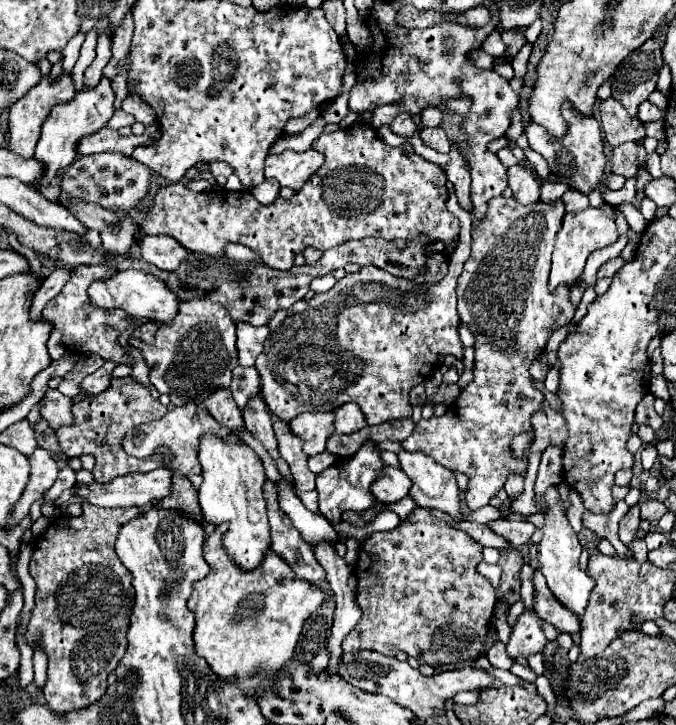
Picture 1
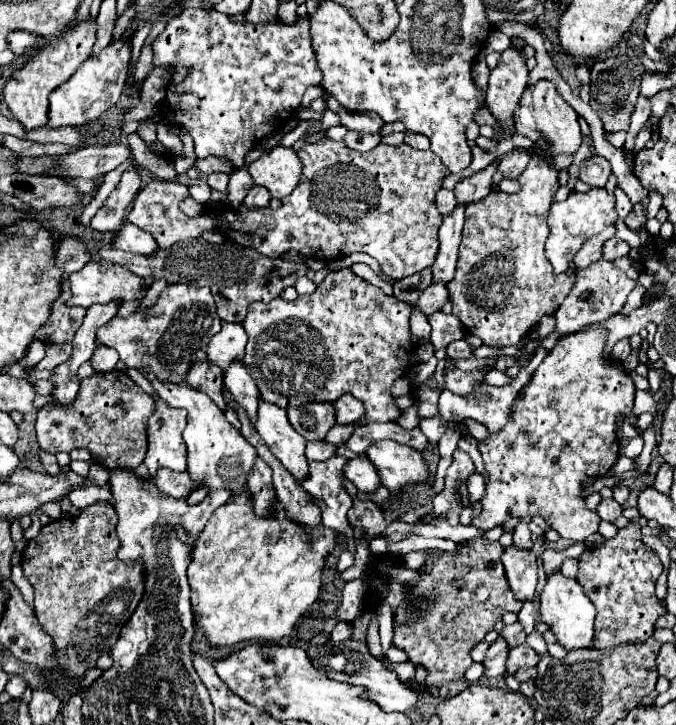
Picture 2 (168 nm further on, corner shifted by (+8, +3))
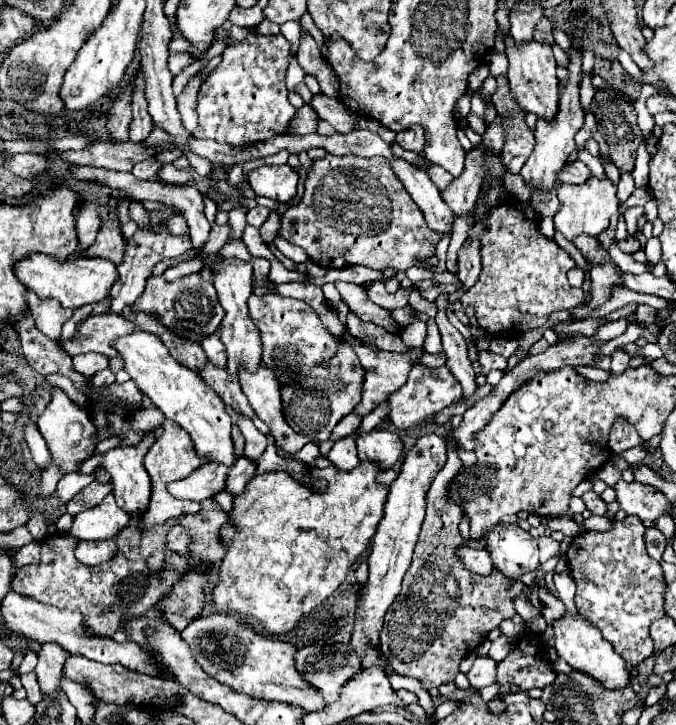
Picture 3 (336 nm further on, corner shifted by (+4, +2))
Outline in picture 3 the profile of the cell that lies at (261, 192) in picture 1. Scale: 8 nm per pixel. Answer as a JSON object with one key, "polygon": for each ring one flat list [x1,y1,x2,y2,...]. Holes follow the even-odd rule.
{"polygon":[[254,206,254,208,250,208,248,210,248,214,246,214,246,220,248,220,248,224,252,224,252,226,256,226,256,228,260,228,262,224,264,224,264,220,268,218,268,208,264,208,264,206]]}

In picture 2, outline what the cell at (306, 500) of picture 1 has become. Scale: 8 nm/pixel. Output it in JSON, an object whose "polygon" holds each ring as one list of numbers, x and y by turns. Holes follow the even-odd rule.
{"polygon":[[158,403,154,415,148,419,148,451,144,465,150,475,156,475,160,467,186,471,186,445,182,441,184,427,184,409,172,409,166,403]]}

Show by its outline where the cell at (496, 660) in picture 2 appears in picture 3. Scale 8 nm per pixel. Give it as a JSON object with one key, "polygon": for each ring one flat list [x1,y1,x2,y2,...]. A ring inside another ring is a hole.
{"polygon":[[478,656,474,660,474,666,466,674,470,680,470,686,476,690,482,690,484,686,496,682,496,662,490,656]]}

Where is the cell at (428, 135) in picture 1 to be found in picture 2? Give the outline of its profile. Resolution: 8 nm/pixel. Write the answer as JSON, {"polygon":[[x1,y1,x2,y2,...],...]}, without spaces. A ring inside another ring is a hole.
{"polygon":[[406,131,404,143,408,143,408,145,414,147,414,149,430,149,428,137,424,137,424,135,420,135,420,133,412,133,412,131]]}

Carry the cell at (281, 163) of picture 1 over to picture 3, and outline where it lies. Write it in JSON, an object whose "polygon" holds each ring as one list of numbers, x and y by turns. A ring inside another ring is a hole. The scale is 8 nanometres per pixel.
{"polygon":[[290,164,282,166,260,166,248,174,248,182,258,196,266,196,272,200,292,200,296,196,298,172]]}

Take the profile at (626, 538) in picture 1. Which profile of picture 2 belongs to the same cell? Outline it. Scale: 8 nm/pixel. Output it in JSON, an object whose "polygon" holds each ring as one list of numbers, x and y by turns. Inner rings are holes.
{"polygon":[[602,499,600,505,596,507,596,511,600,513,600,519,602,519,602,521,610,521,610,523,612,523,616,517,622,515,622,507,620,507,620,503,616,503,614,499]]}

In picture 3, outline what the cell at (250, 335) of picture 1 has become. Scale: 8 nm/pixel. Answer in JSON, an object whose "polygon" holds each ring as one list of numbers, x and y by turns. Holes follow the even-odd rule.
{"polygon":[[216,330,212,336,202,340,202,348,208,356,208,360,218,366,218,368,226,368,226,354,224,354,224,344,220,342,220,330]]}

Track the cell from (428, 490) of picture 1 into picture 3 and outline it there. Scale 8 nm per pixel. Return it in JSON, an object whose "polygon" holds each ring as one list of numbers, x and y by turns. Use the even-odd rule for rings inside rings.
{"polygon":[[374,428,368,434,358,436,358,458,362,462,374,462,382,472,390,470,404,456,404,442,398,434,386,428]]}

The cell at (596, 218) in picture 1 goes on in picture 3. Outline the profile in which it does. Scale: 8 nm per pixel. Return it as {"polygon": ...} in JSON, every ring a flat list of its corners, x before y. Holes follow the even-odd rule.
{"polygon":[[590,178,584,184,578,186,570,186,570,184,562,184,558,188,558,200,560,200,560,210,554,216,554,230,564,234,566,240,574,240,580,234,588,234,588,236,598,236,610,222,610,218,614,214,618,214,620,208,620,200,616,196,616,186,606,178,606,180,598,180,598,178]]}

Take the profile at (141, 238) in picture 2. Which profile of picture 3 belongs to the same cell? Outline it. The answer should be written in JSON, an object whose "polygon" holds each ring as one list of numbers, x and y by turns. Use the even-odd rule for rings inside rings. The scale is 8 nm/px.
{"polygon":[[108,220,100,226,98,238,86,250,86,256,100,256,114,264,122,264,128,246,130,246,130,240,122,236,122,224,118,220]]}

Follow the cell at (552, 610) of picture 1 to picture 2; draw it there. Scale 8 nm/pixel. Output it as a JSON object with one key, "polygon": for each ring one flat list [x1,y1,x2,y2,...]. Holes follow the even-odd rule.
{"polygon":[[516,545,504,547,502,565,504,565,506,579,516,595,516,599,520,599,520,601,532,599,536,581,538,581,536,553,532,549,520,549]]}

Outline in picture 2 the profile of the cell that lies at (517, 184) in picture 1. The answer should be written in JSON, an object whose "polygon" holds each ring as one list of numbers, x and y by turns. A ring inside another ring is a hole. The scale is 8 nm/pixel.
{"polygon":[[512,151,512,153,508,153,508,155,504,155,504,157,500,159,498,169,502,171,504,177,508,177,508,179,518,179,520,173,526,169,528,161,530,161,528,153,524,153,524,151]]}

